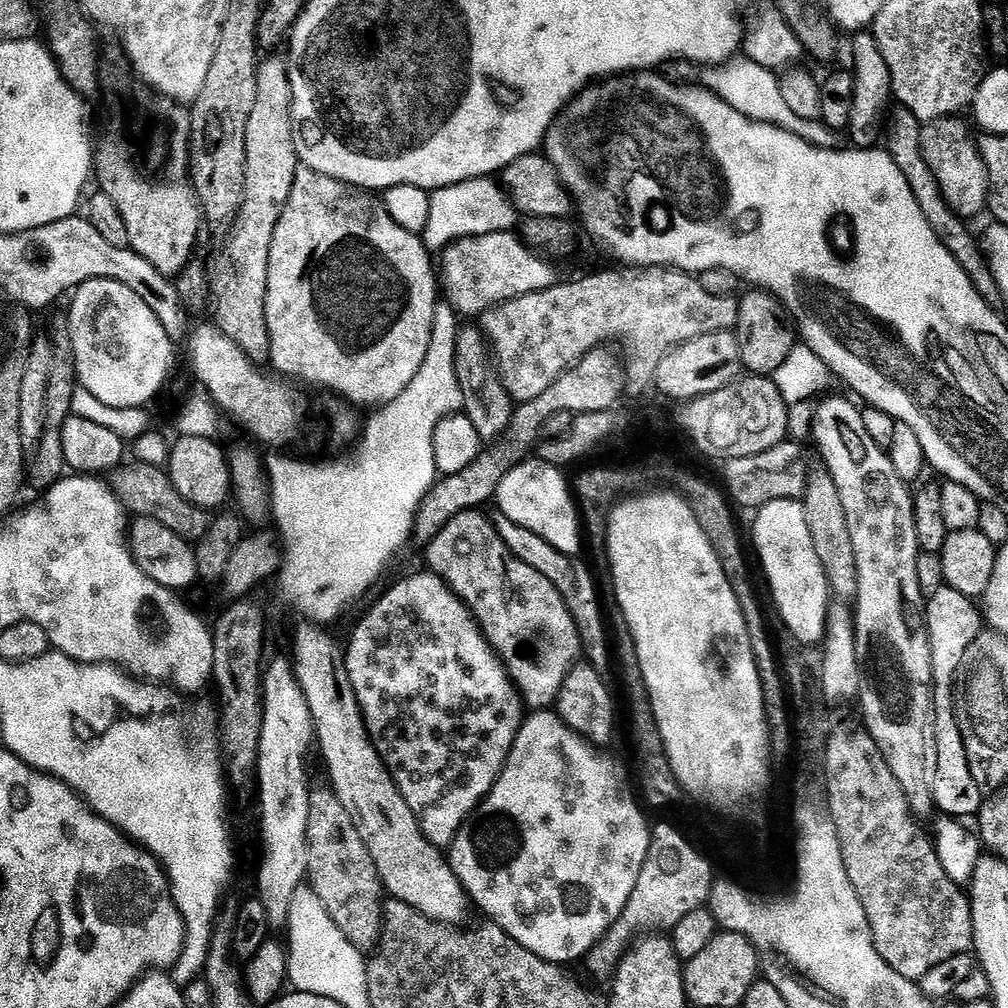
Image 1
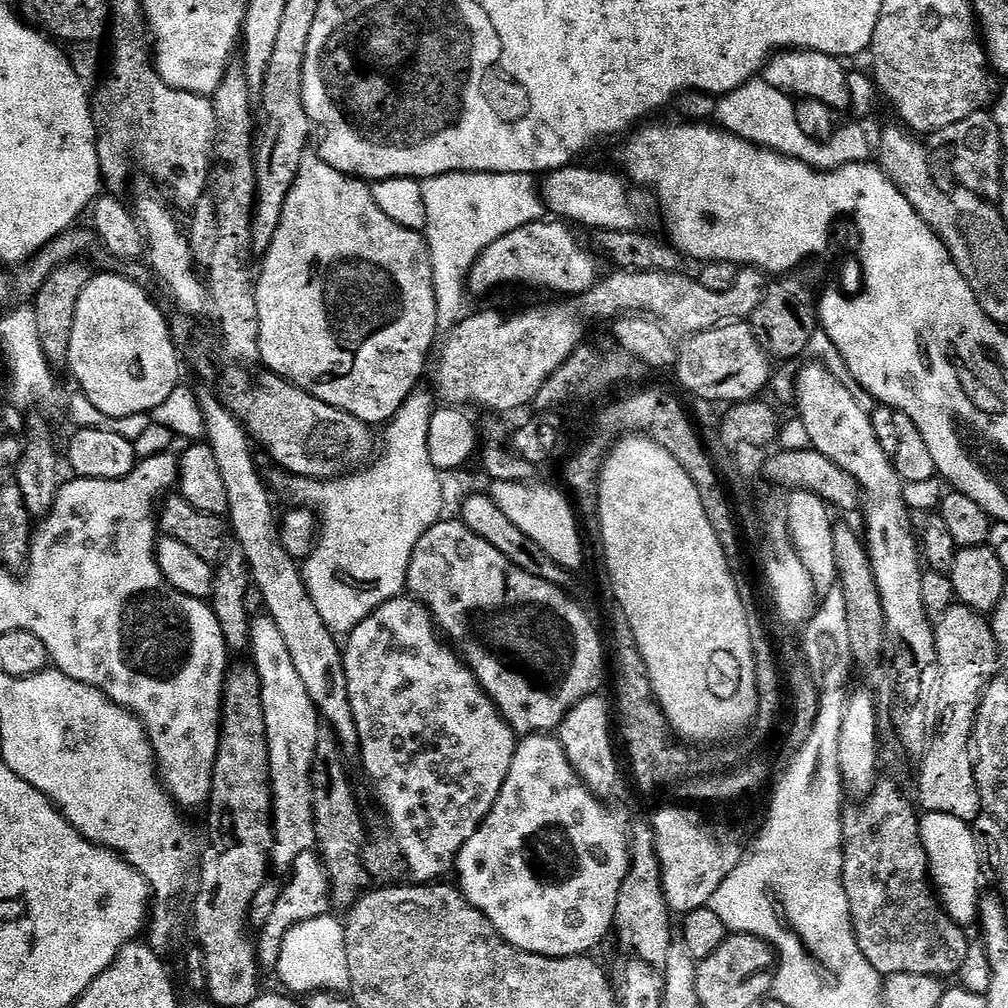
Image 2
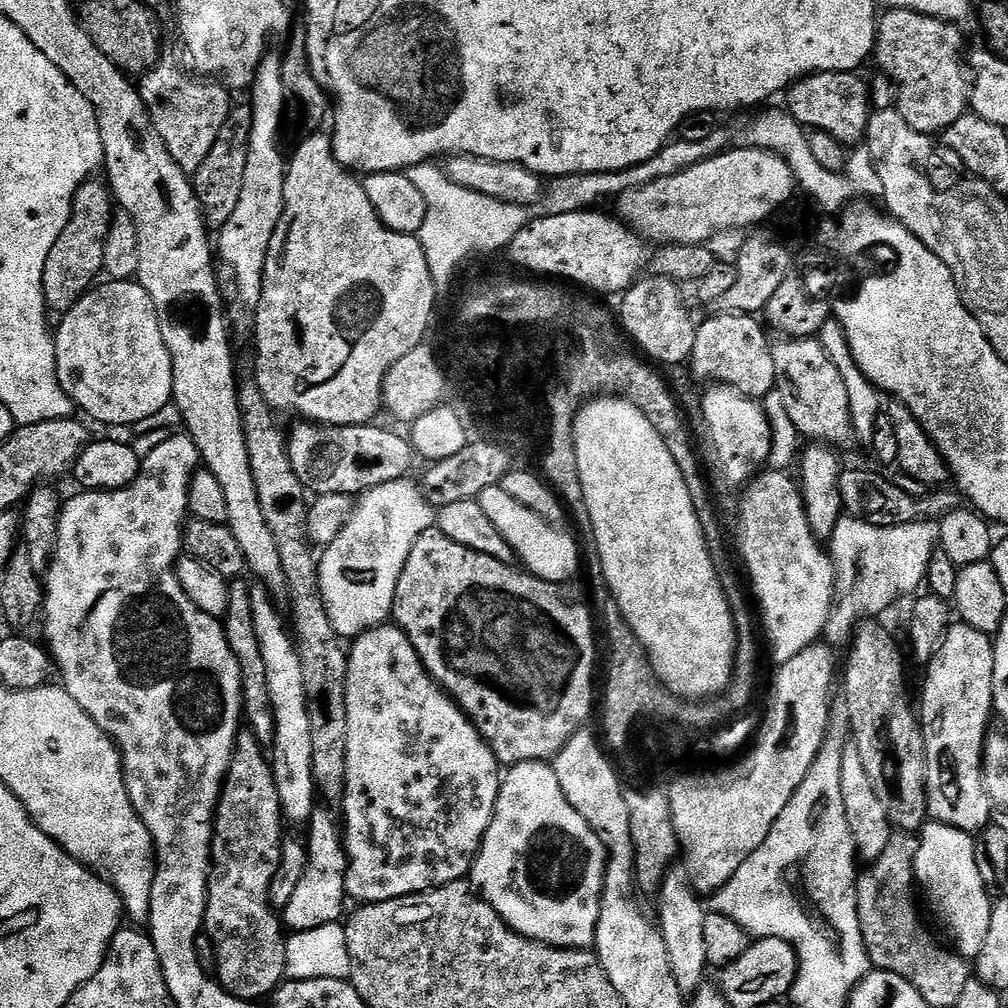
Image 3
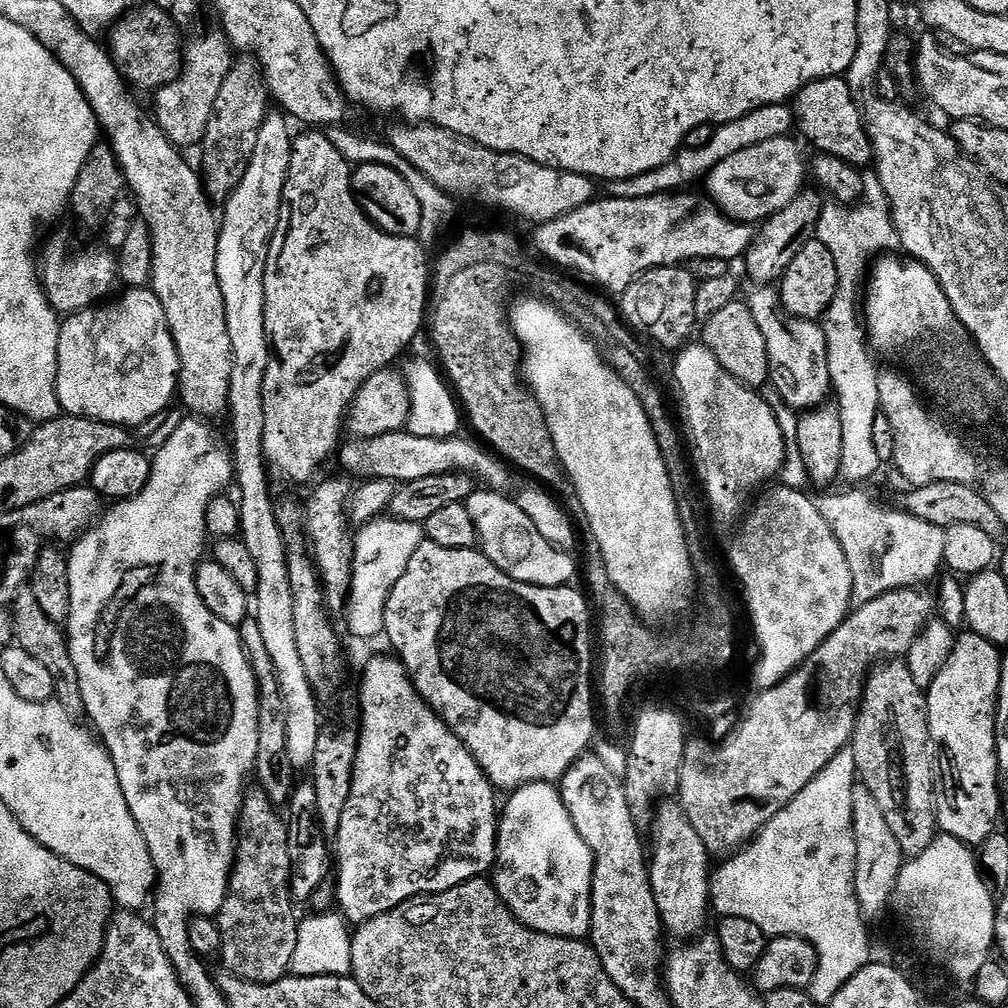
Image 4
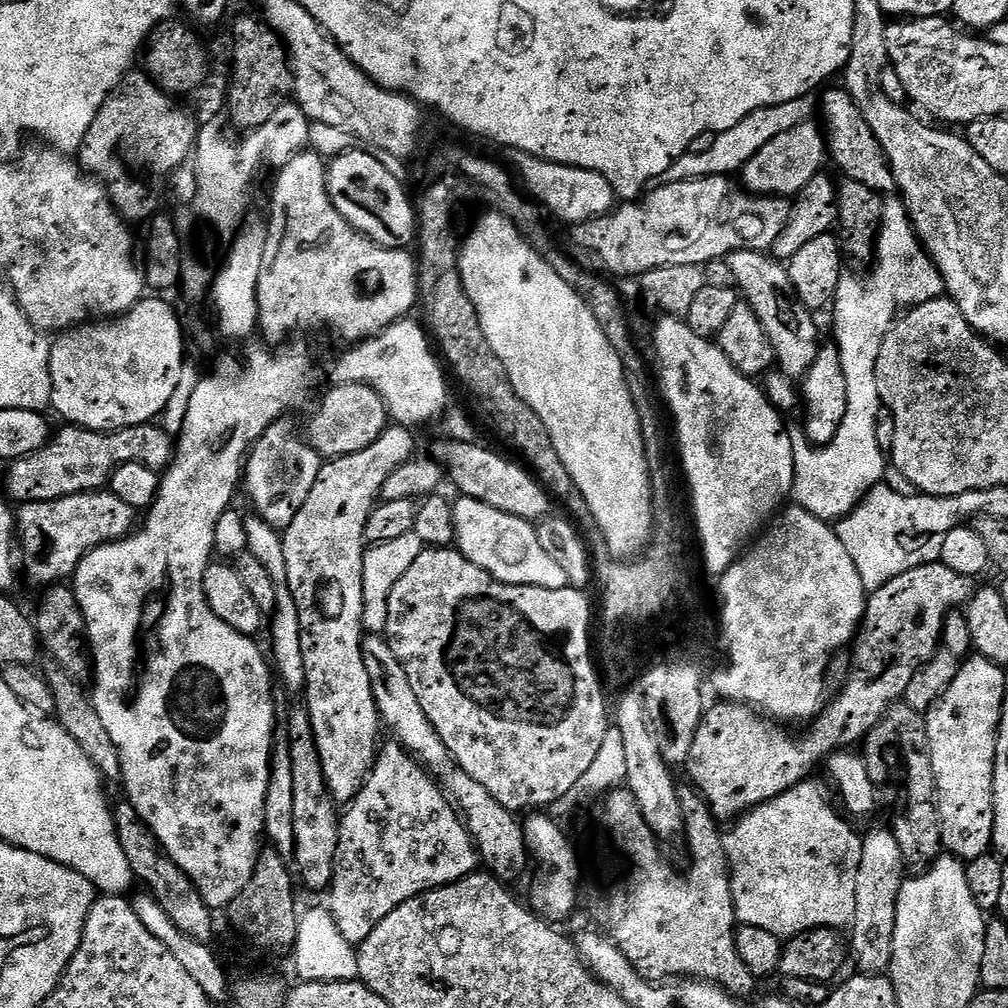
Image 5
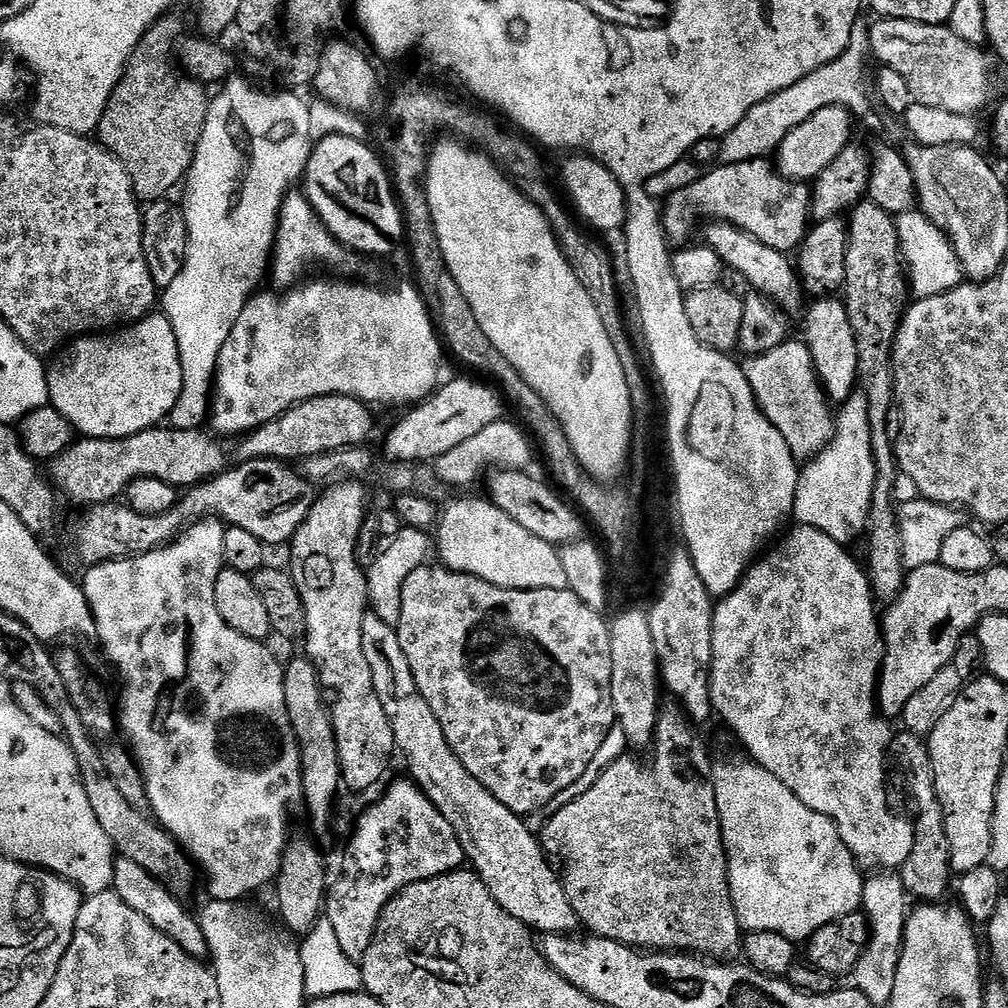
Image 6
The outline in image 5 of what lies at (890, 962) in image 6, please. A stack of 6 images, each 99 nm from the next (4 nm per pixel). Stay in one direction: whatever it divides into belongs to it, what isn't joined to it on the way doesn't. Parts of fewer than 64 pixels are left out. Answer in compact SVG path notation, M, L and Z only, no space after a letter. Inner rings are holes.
M887 827L876 828L869 836L863 837L862 866L858 866L856 883L856 918L850 925L850 952L856 955L856 964L861 973L879 976L887 973L894 954L894 926L898 914L898 890L902 890L906 879L906 865L902 849L898 847L898 838Z

